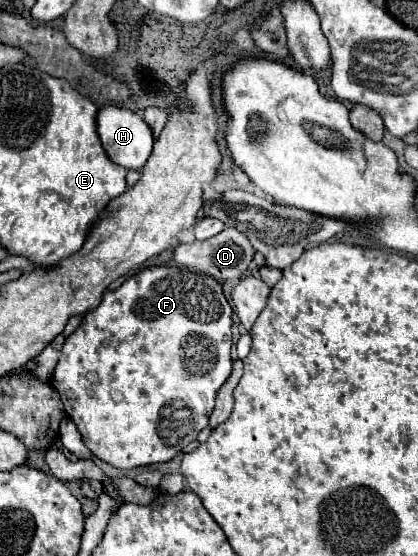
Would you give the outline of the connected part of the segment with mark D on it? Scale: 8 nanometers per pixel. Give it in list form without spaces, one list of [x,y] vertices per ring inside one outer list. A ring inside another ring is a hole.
[[[225,228],[223,232],[219,232],[217,236],[209,238],[209,240],[195,240],[191,244],[179,244],[173,250],[173,262],[179,268],[187,268],[199,274],[207,274],[211,278],[215,278],[217,282],[235,282],[243,276],[245,268],[249,268],[251,260],[253,260],[253,246],[249,244],[247,236],[241,234],[237,228]]]

